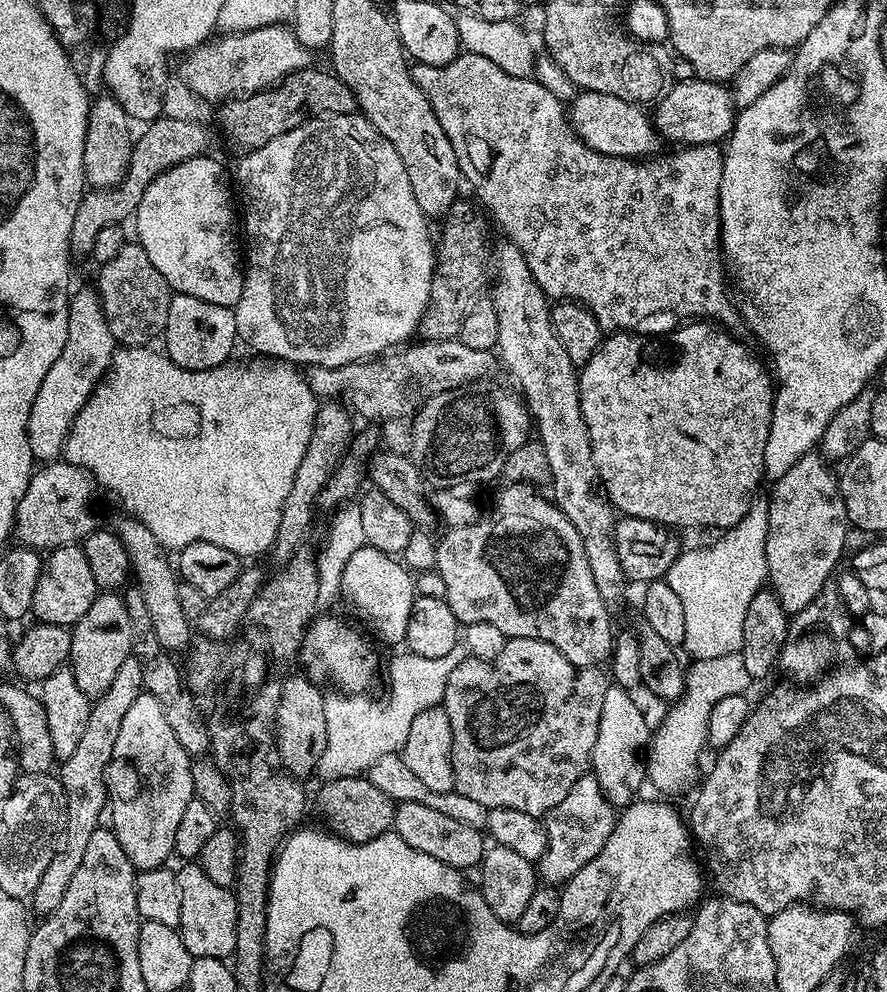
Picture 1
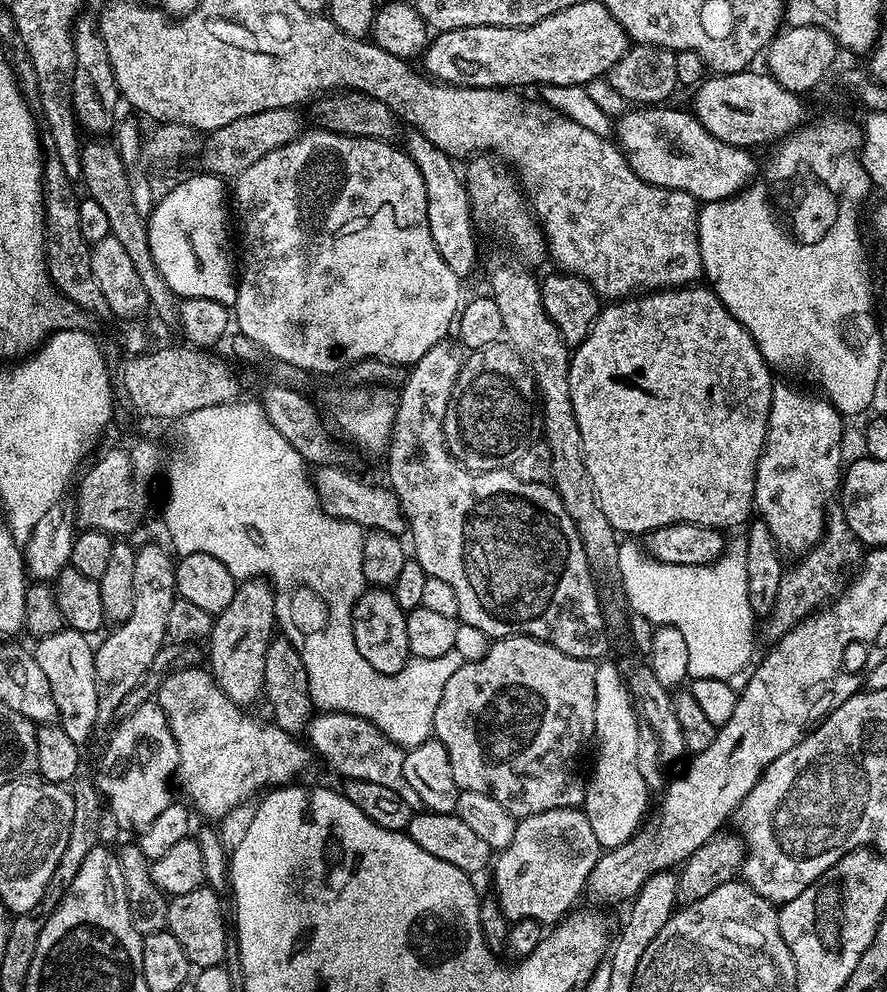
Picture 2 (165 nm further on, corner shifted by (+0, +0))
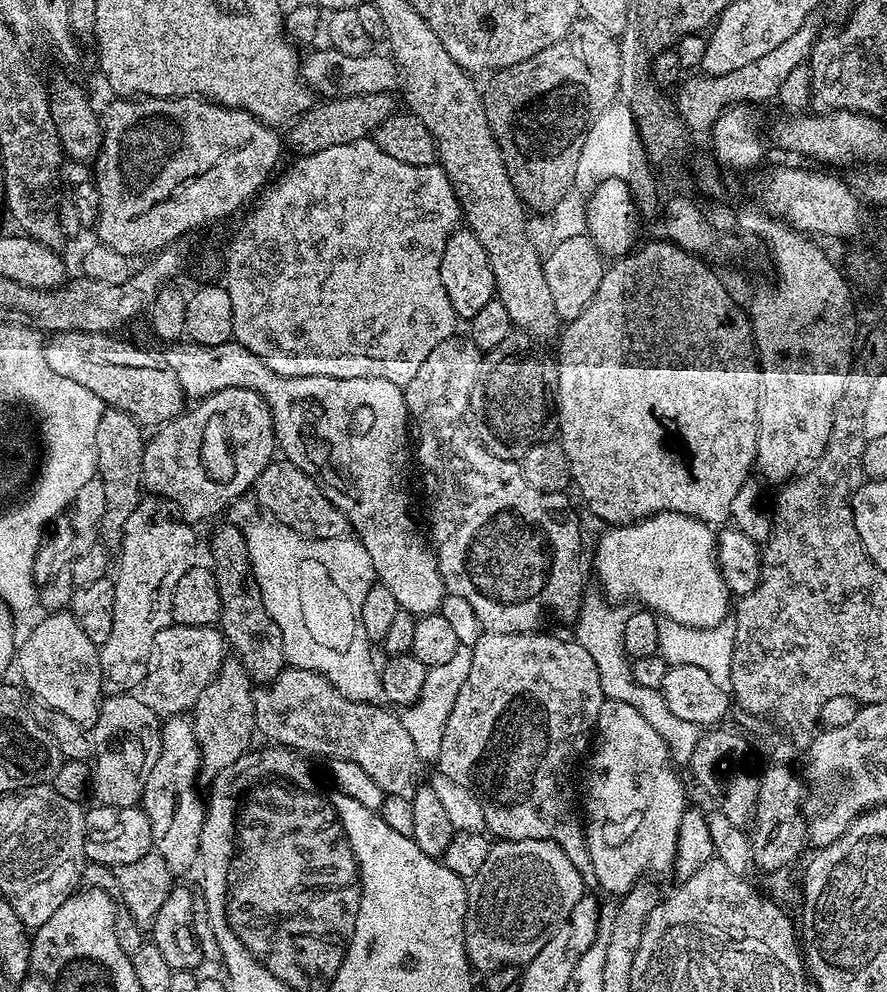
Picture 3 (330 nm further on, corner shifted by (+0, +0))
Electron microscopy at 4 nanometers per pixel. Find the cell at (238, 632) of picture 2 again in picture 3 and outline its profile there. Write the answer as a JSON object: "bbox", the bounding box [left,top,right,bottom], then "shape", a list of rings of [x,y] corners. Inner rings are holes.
{"bbox":[192,656,256,784],"shape":[[[230,656],[220,667],[219,674],[198,696],[198,702],[192,710],[192,725],[195,740],[199,743],[200,772],[197,779],[201,783],[210,784],[218,773],[232,766],[249,751],[250,740],[256,734],[253,691],[254,685],[245,668],[236,657]]]}

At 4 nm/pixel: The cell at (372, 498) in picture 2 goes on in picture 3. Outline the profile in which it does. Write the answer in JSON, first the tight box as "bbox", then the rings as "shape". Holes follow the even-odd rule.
{"bbox":[255,459,348,540],"shape":[[[273,459],[272,463],[268,464],[266,470],[262,470],[262,474],[256,479],[255,492],[255,503],[267,515],[274,520],[279,520],[287,528],[293,528],[305,538],[329,540],[345,535],[348,520],[342,514],[342,510],[338,510],[338,506],[334,506],[334,502],[326,498],[324,488],[317,484],[314,477],[298,470],[298,466],[294,466],[288,460]]]}

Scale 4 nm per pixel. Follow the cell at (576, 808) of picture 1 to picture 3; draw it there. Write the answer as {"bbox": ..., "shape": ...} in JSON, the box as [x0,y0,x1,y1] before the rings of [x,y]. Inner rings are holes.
{"bbox":[464,839,586,974],"shape":[[[497,839],[488,849],[486,862],[482,866],[482,870],[478,870],[478,874],[471,877],[468,884],[468,913],[464,919],[464,941],[466,942],[468,963],[472,965],[477,973],[481,972],[481,974],[497,972],[500,968],[515,968],[530,963],[534,958],[534,954],[538,954],[538,950],[542,950],[542,946],[546,946],[546,942],[552,936],[552,931],[566,919],[570,914],[570,910],[574,910],[574,902],[581,900],[585,894],[586,885],[582,874],[576,869],[574,862],[570,862],[570,858],[554,842],[550,842],[549,840]]]}

